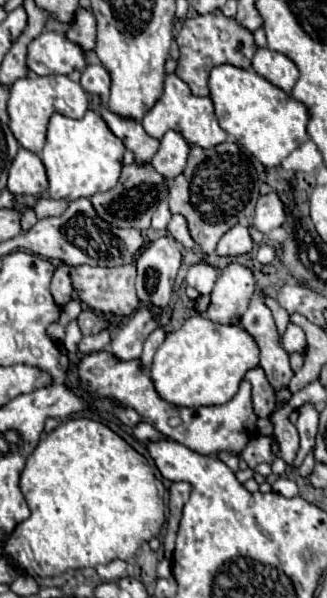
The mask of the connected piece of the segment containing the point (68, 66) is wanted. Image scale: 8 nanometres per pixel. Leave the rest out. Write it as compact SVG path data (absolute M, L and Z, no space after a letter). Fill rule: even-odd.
M43 31L29 43L27 67L37 75L69 75L87 67L87 51L63 33Z

